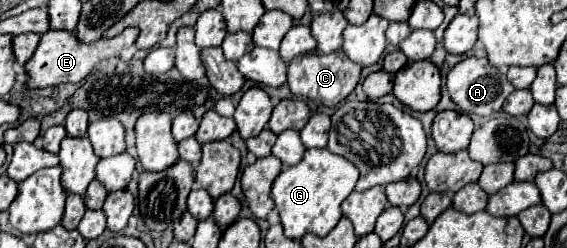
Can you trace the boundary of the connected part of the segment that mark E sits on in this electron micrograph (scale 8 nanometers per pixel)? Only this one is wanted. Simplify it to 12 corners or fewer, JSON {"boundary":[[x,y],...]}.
{"boundary":[[138,29],[92,45],[46,31],[24,65],[26,87],[82,81],[134,45]]}

